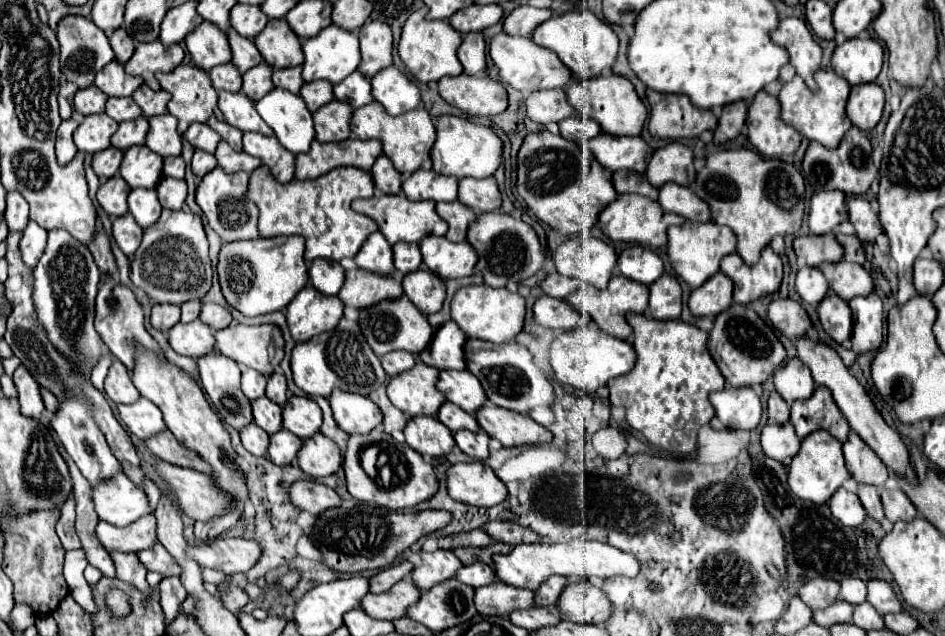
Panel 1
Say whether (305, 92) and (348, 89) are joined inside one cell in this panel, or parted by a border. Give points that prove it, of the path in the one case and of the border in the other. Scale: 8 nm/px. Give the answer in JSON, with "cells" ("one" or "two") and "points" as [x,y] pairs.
{"cells":"two","points":[[333,86],[335,98]]}

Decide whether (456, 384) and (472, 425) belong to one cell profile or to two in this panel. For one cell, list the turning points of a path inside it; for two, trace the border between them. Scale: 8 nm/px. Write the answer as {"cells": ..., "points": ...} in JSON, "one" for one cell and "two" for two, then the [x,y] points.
{"cells":"two","points":[[447,400],[454,403],[454,405],[458,405],[458,407],[461,407],[464,411],[467,411],[468,413],[470,413],[470,415],[475,415]]}

